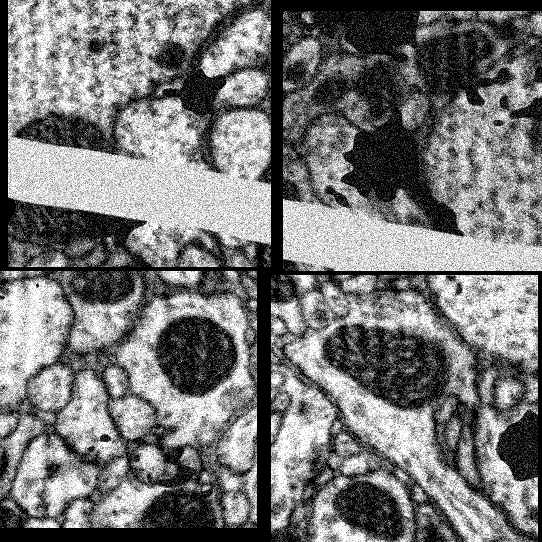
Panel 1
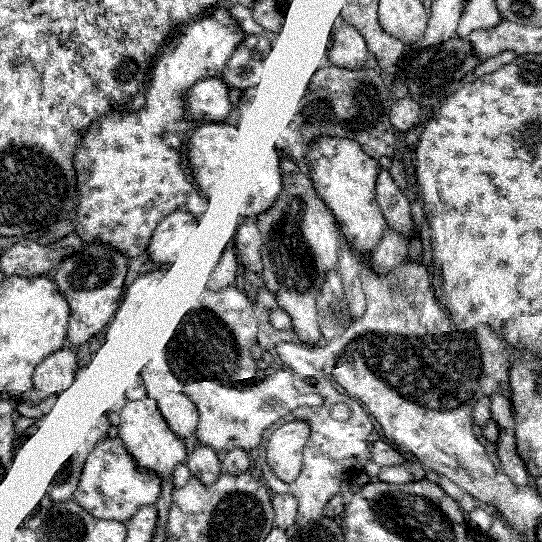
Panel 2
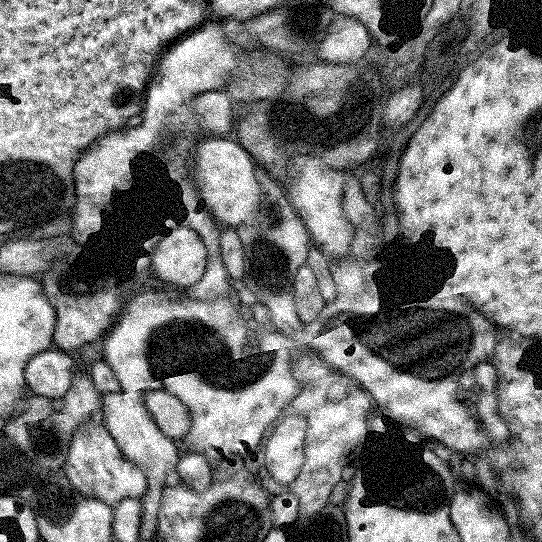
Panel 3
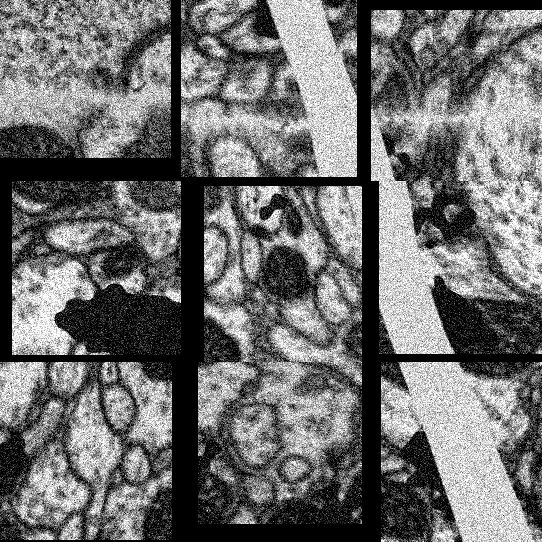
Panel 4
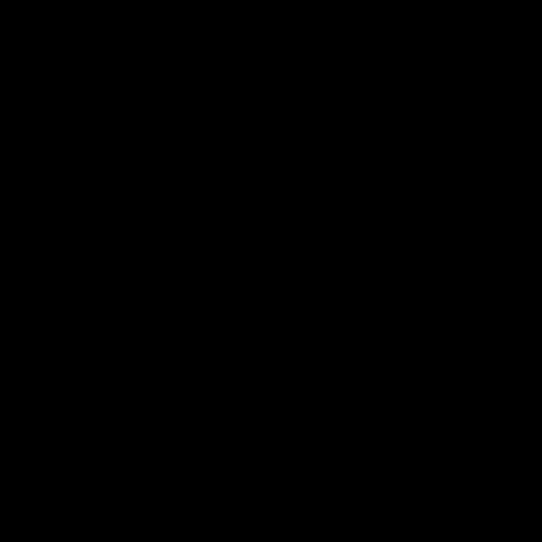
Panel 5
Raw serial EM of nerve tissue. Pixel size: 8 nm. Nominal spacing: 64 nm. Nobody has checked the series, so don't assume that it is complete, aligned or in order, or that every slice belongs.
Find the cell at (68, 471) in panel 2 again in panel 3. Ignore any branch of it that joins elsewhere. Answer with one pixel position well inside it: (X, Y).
(51, 438)

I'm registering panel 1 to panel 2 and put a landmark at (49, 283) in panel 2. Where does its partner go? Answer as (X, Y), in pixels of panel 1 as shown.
(52, 287)

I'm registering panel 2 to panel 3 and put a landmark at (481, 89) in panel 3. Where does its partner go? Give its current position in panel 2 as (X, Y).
(477, 106)

